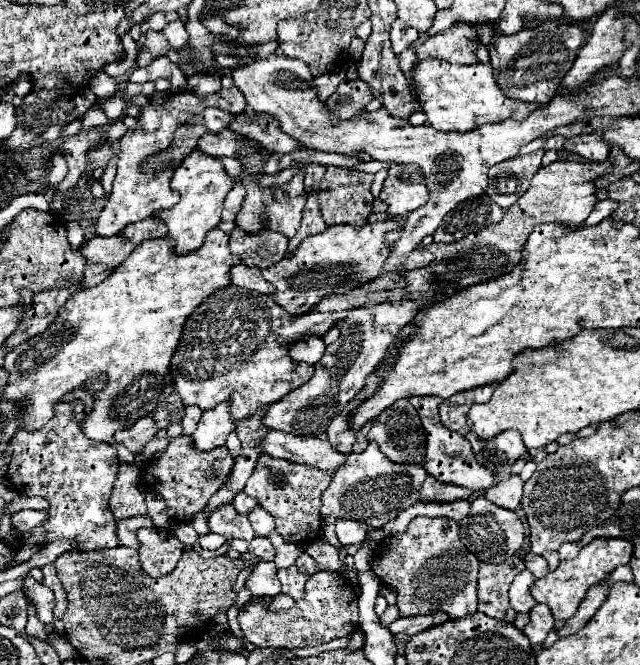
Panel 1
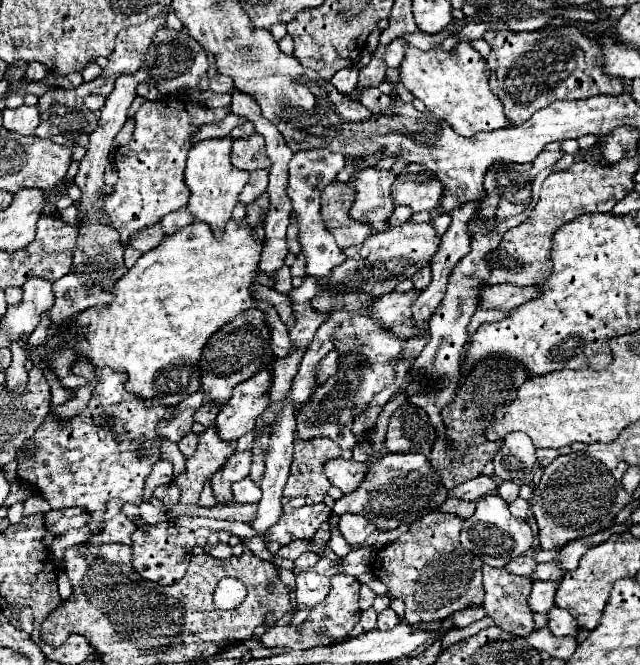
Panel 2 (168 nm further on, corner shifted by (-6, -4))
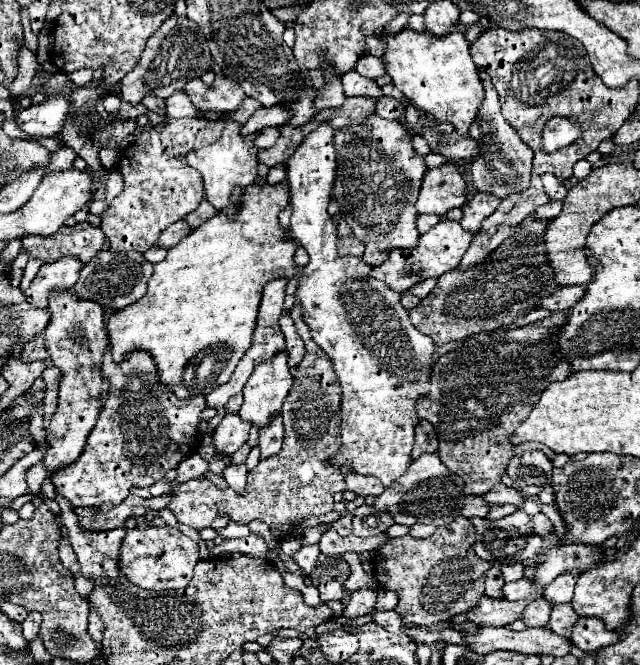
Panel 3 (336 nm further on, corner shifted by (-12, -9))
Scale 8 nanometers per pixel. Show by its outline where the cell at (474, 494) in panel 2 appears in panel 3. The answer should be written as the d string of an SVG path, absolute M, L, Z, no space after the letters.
M502 482L494 484L494 488L492 488L488 494L484 494L482 498L484 498L488 504L512 504L512 506L516 506L516 508L522 508L522 506L524 506L524 500L526 500L518 490L508 488L508 486L504 486Z

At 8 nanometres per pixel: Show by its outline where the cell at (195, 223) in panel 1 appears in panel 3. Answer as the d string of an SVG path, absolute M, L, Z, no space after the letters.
M222 114L220 118L216 120L222 120L224 122L224 130L222 130L222 136L214 142L214 144L208 144L208 146L202 146L198 150L192 150L188 154L188 164L192 168L196 168L204 180L204 190L206 190L206 200L220 212L228 212L228 216L236 216L236 206L230 202L230 196L232 196L232 188L236 186L250 186L256 182L256 166L258 166L258 160L256 160L256 152L258 148L252 144L252 140L256 138L256 134L248 134L248 136L242 136L240 130L242 130L242 124L238 122L232 122L226 118L226 114Z

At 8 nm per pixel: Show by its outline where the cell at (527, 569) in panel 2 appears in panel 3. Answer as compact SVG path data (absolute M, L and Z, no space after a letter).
M514 564L514 566L500 566L500 570L502 570L502 576L504 576L506 582L518 580L518 578L522 578L522 574L524 574L524 566L522 566L522 564Z

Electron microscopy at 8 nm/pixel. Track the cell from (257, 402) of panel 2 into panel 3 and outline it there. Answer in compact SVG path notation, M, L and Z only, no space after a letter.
M278 352L272 360L260 362L244 386L244 404L240 408L242 420L250 420L262 428L270 422L272 414L278 414L284 398L292 386L292 372L286 364L288 354Z

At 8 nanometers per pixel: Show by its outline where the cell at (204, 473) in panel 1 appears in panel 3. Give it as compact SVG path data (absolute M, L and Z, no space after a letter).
M226 414L214 432L214 446L218 454L232 456L248 440L250 426L252 424L248 424L248 420L240 420L238 414Z

